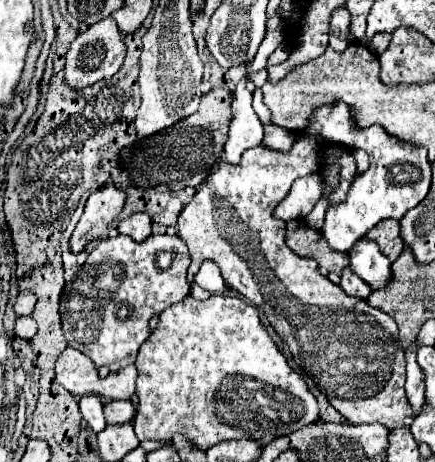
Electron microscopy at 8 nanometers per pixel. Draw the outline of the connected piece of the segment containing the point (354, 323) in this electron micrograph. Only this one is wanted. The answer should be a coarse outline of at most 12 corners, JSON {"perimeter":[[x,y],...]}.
{"perimeter":[[318,141],[218,169],[178,217],[352,425],[410,427],[392,315],[274,217]]}

